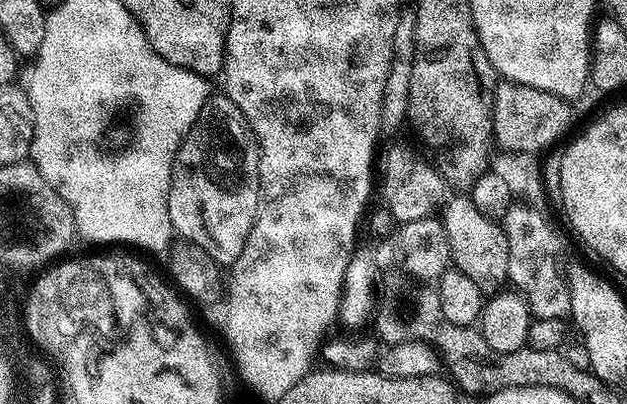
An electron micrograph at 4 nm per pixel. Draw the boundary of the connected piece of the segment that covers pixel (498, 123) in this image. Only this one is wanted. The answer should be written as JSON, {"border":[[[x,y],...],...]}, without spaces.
{"border":[[[506,80],[496,81],[491,100],[491,119],[498,149],[512,154],[535,154],[553,145],[570,128],[575,118],[571,106],[568,99],[558,98],[541,88],[522,86]]]}

